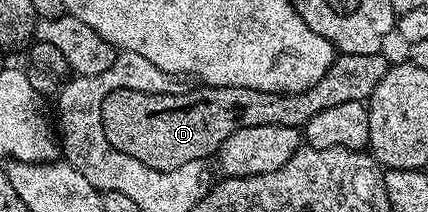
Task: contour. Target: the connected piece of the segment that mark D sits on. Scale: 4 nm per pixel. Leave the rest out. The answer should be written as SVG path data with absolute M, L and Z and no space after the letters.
M355 53L347 55L338 54L333 60L331 69L327 69L327 73L319 81L315 81L315 85L311 85L306 91L294 91L292 93L282 93L279 91L260 91L259 89L243 89L242 87L210 87L208 85L197 85L194 91L183 89L179 93L172 95L171 93L147 93L146 91L136 91L135 89L115 89L115 93L107 93L107 101L103 101L103 109L101 110L101 120L103 121L103 129L101 134L107 137L107 141L115 149L119 149L119 153L127 153L127 157L135 157L135 161L139 161L144 167L149 167L152 171L180 171L182 169L192 168L200 159L216 156L221 150L223 141L227 141L227 137L231 137L231 133L235 133L239 129L247 129L251 125L291 125L292 127L304 128L307 121L311 121L311 117L315 117L315 113L323 113L323 109L331 109L331 105L344 105L346 101L359 101L365 103L369 94L375 89L375 85L379 85L379 81L383 81L385 74L389 72L391 59L385 56L385 53Z

